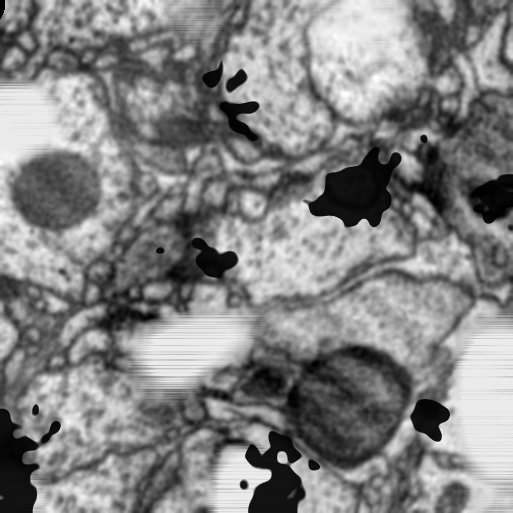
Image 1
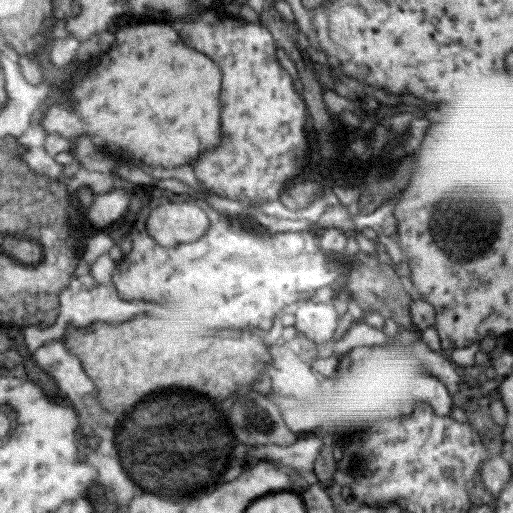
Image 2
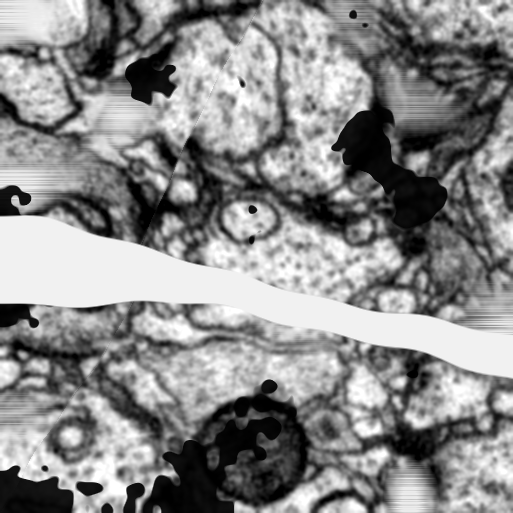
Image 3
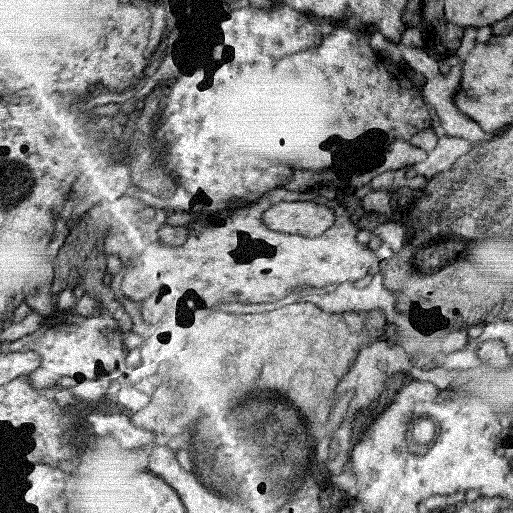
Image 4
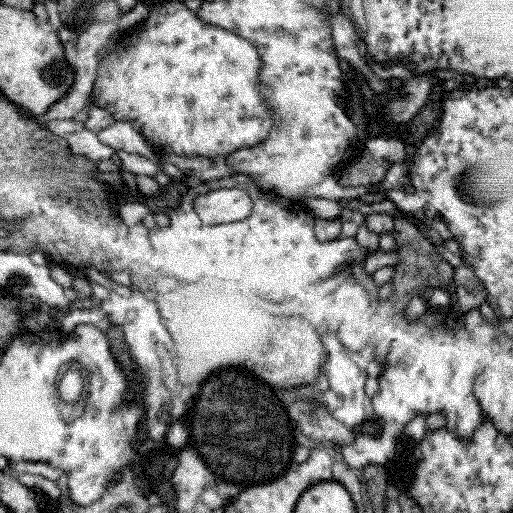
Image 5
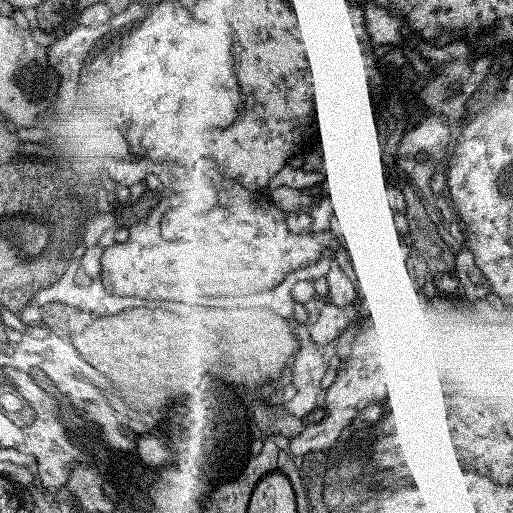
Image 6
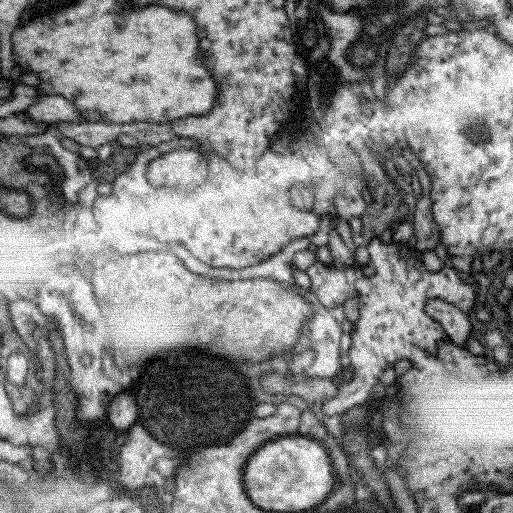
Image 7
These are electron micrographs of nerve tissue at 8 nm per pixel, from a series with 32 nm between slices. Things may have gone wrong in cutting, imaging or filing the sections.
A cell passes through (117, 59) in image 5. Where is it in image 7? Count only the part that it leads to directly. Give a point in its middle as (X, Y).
(122, 64)

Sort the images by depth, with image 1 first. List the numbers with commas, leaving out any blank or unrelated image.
1, 2, 3, 4, 5, 6, 7

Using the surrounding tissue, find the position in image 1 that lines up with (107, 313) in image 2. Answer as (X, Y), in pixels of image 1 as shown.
(428, 269)

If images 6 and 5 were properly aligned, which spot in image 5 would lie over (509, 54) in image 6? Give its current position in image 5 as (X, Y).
(441, 80)

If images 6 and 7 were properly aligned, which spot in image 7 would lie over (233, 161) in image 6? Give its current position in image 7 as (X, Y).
(217, 139)

